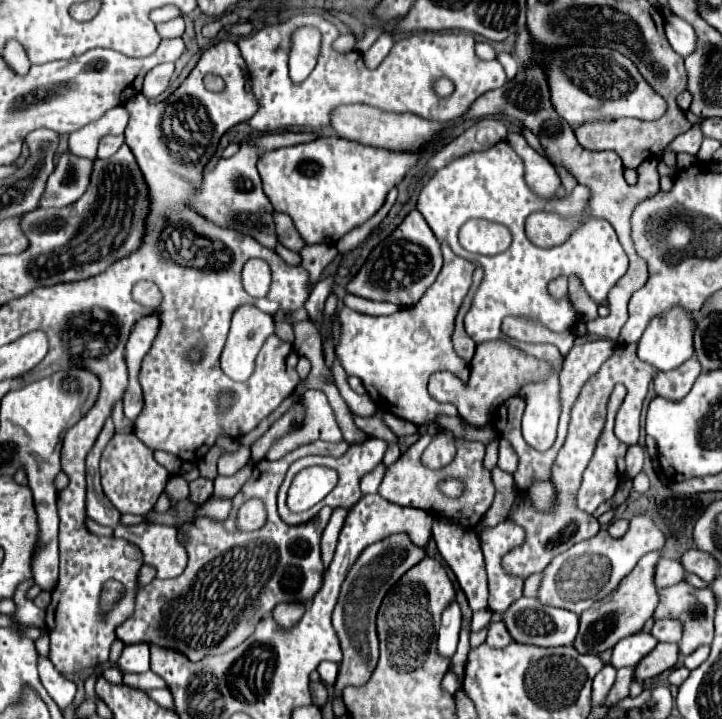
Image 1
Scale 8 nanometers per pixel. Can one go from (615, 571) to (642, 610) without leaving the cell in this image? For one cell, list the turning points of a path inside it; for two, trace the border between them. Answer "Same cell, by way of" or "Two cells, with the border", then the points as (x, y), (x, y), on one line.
Two cells, with the border (592, 607), (594, 602), (608, 597), (610, 592), (617, 590), (620, 582), (632, 572), (640, 558), (650, 552)

